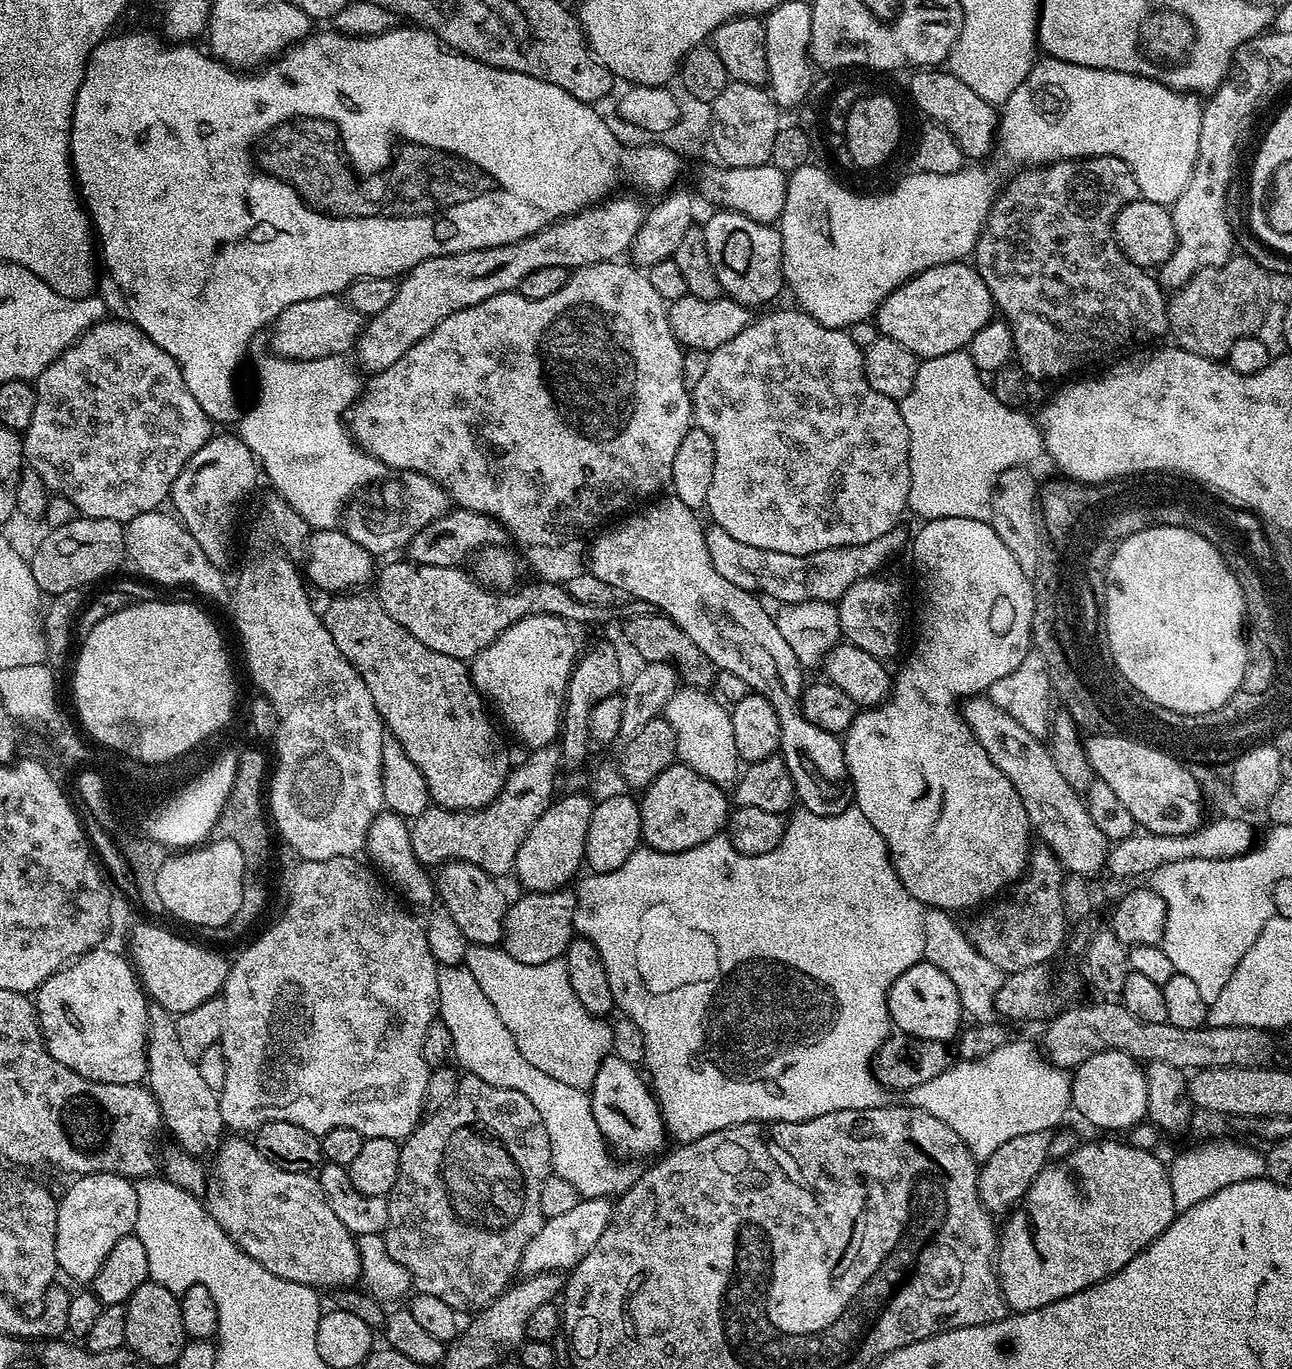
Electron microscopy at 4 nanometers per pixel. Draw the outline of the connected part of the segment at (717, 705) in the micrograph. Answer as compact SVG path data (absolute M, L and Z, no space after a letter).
M681 687L664 705L662 716L674 730L676 760L679 763L690 766L690 770L702 774L702 778L720 788L735 785L742 761L734 746L734 726L730 726L732 713L711 691Z

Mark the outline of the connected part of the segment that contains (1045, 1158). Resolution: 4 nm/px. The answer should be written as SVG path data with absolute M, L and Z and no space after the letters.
M1023 1132L1019 1138L1010 1138L1003 1146L998 1146L994 1154L983 1157L976 1177L978 1178L978 1198L986 1211L993 1214L1007 1214L1019 1205L1024 1195L1030 1190L1034 1178L1049 1163L1050 1142L1053 1133Z

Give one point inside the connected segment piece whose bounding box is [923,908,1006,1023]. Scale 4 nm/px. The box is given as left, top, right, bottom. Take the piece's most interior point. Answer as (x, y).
(946, 945)

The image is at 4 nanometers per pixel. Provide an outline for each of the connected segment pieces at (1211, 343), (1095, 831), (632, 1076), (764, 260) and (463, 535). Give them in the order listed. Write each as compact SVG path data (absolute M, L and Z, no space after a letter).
M1243 254L1233 255L1222 266L1198 269L1182 287L1167 297L1168 332L1176 339L1173 341L1179 347L1190 350L1190 354L1202 354L1202 358L1223 361L1230 354L1230 346L1234 346L1238 338L1257 335L1264 311L1270 303L1268 280L1270 273Z
M987 695L967 697L962 704L962 715L982 750L990 754L990 762L994 762L994 766L998 766L998 770L1010 778L1014 790L1018 790L1018 798L1022 798L1022 806L1026 806L1033 833L1044 839L1041 840L1043 847L1054 853L1061 868L1089 878L1103 873L1108 862L1109 833L1094 822L1081 793L1072 789L1070 783L1062 778L1054 766L1049 745L1010 718L1006 710L994 706Z
M609 1054L602 1061L598 1068L598 1074L594 1077L594 1082L590 1089L592 1101L593 1116L595 1122L598 1122L598 1128L604 1135L607 1143L611 1145L617 1153L625 1152L628 1158L644 1158L648 1156L655 1148L660 1148L664 1144L666 1129L664 1119L660 1116L660 1105L657 1097L651 1088L646 1087L639 1077L639 1067L630 1062L623 1061L622 1058Z
M716 210L708 221L703 221L702 227L714 274L718 274L718 282L727 299L756 310L759 304L768 304L780 291L785 291L779 227L754 222L754 218L746 218L746 214L727 210Z
M453 507L445 516L430 522L430 526L422 526L422 530L414 534L414 538L407 546L406 556L413 564L455 568L463 565L465 563L463 560L471 561L482 549L507 545L508 540L510 540L508 529L492 516Z

